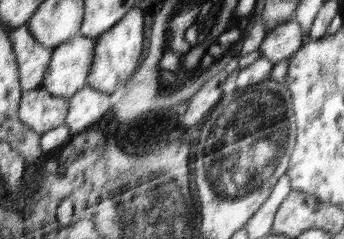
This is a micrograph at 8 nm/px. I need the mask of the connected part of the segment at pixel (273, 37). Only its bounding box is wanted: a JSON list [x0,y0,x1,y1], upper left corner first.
[258,20,304,65]

